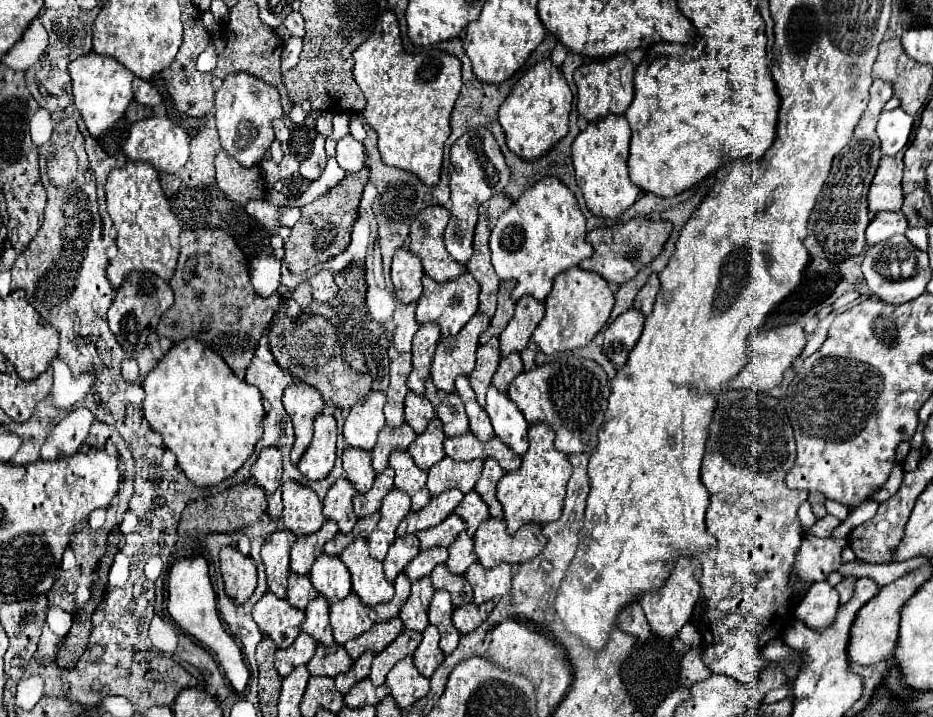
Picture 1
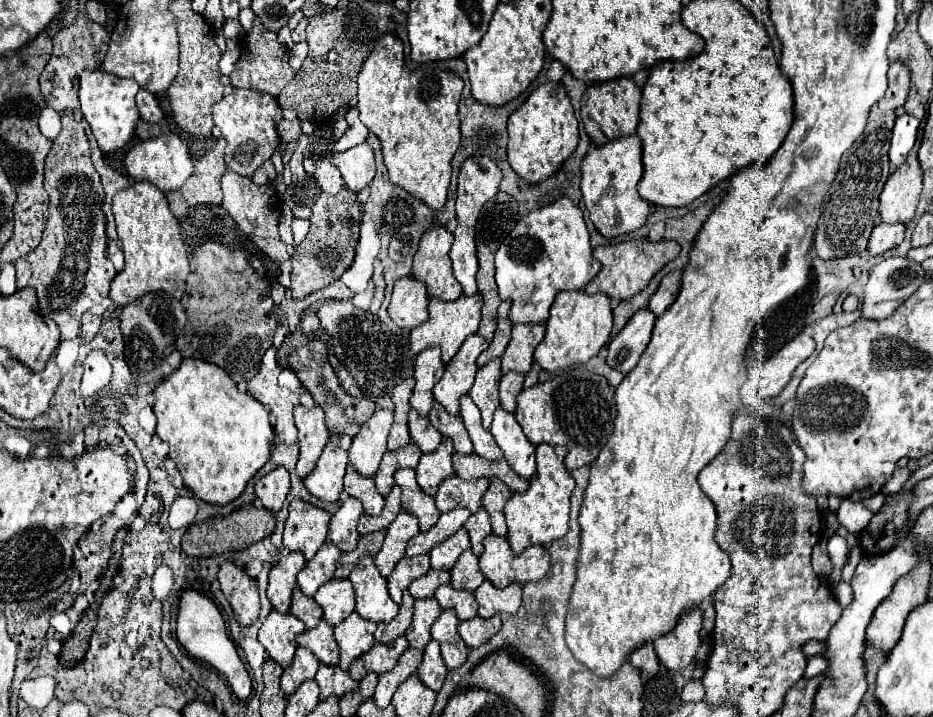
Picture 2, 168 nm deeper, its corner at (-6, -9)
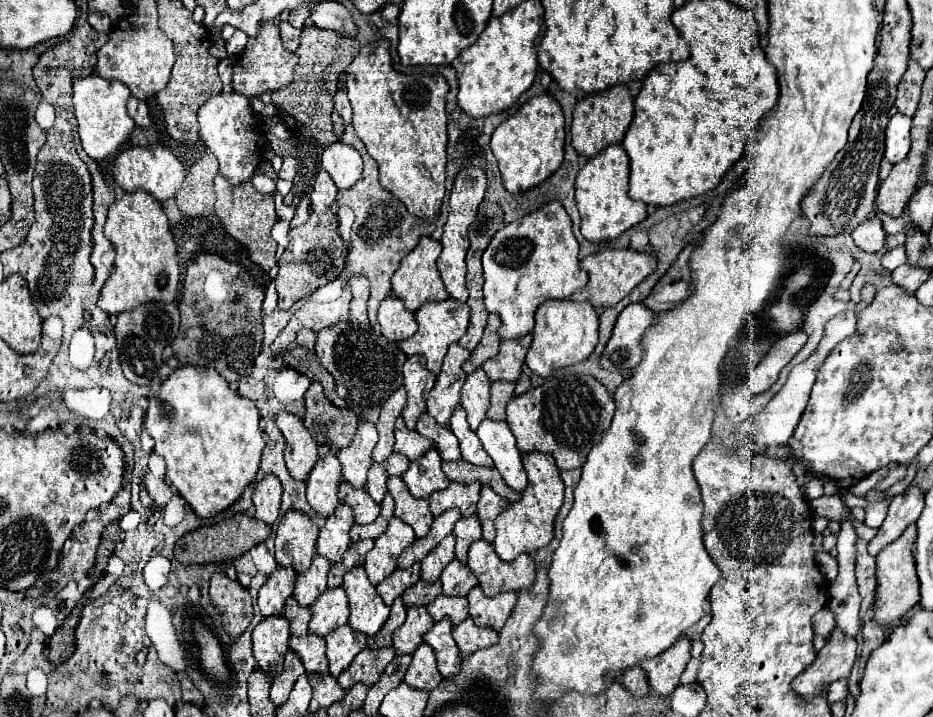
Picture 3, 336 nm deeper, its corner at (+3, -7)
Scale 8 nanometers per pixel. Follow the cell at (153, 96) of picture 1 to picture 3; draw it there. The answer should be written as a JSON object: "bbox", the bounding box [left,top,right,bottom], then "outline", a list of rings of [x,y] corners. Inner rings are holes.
{"bbox":[127,98,151,128],"outline":[[[129,98],[127,102],[127,108],[129,108],[129,116],[133,118],[133,122],[141,128],[147,128],[151,118],[149,118],[149,110],[147,110],[147,104],[143,100],[137,100],[137,98]]]}

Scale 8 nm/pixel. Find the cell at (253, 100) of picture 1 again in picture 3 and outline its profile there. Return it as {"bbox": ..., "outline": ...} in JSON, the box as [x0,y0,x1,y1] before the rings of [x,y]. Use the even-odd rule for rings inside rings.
{"bbox":[197,92,267,186],"outline":[[[237,92],[217,94],[199,108],[197,116],[199,116],[199,134],[205,142],[205,146],[217,156],[219,172],[233,186],[247,182],[255,174],[255,170],[263,161],[265,150],[267,150],[263,119],[253,112],[249,98],[243,94],[237,94]]]}

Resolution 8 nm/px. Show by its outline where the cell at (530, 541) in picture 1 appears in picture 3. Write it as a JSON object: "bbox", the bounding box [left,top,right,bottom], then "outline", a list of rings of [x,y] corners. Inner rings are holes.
{"bbox":[467,540,535,596],"outline":[[[475,540],[469,546],[467,566],[475,572],[485,596],[497,596],[501,592],[519,592],[535,582],[535,564],[529,554],[521,554],[511,564],[499,560],[493,546],[485,540]]]}

